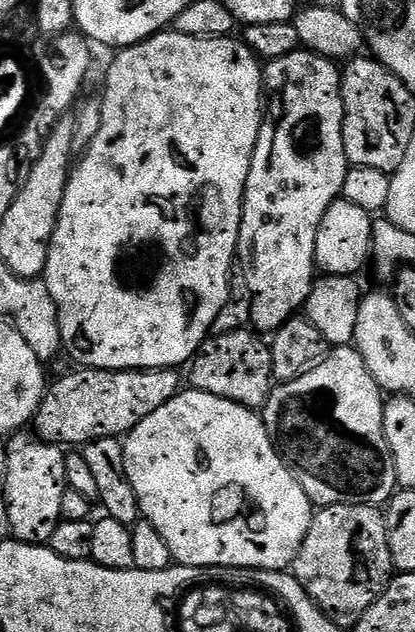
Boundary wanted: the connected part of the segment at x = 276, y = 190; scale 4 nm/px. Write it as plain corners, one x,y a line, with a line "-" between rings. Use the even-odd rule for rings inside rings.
301,47
297,53
282,55
282,59
267,62
263,70
266,112
252,156
252,170
244,188
244,210
236,248
242,265
244,261
242,276
250,291
251,328
257,334
271,335
307,306
312,286
318,280
318,227
329,207
343,194
350,166
344,146
341,66
329,57
309,53

